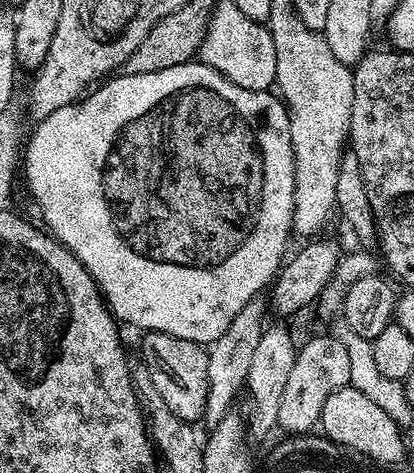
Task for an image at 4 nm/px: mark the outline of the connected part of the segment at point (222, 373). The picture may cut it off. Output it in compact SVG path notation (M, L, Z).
M261 296L252 298L247 304L247 308L243 308L243 312L239 312L239 316L235 316L235 320L231 320L231 328L227 328L227 332L223 332L223 336L219 336L219 340L215 340L208 347L209 391L207 392L207 408L204 416L206 423L216 424L219 420L223 420L223 416L234 409L233 401L237 398L237 392L242 391L246 385L247 368L251 368L251 359L256 346L259 345L259 336L263 336L267 325L267 319L265 319L267 302L266 299L265 302L263 299L264 297Z

